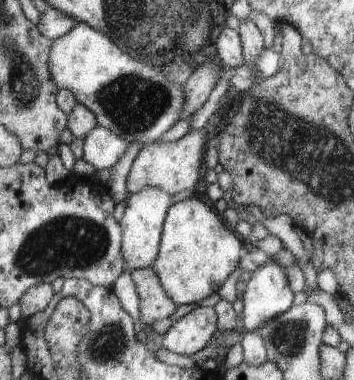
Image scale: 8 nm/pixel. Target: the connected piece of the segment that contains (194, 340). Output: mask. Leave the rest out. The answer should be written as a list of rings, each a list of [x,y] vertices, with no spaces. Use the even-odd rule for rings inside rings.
[[[198,307],[173,323],[161,338],[161,345],[177,354],[195,354],[210,343],[218,327],[216,310],[213,307]]]

